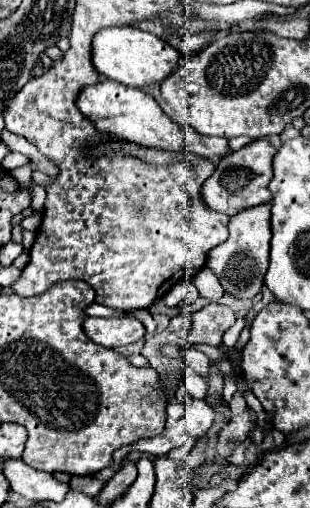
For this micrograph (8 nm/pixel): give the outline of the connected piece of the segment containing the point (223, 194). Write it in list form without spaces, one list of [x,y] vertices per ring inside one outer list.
[[[257,139],[257,141],[251,141],[249,145],[241,147],[239,151],[233,151],[229,155],[221,157],[215,167],[215,173],[201,187],[201,199],[205,201],[205,205],[209,209],[233,215],[247,207],[269,203],[273,195],[269,193],[267,185],[273,177],[271,163],[273,163],[275,153],[277,153],[277,149],[267,139]]]

